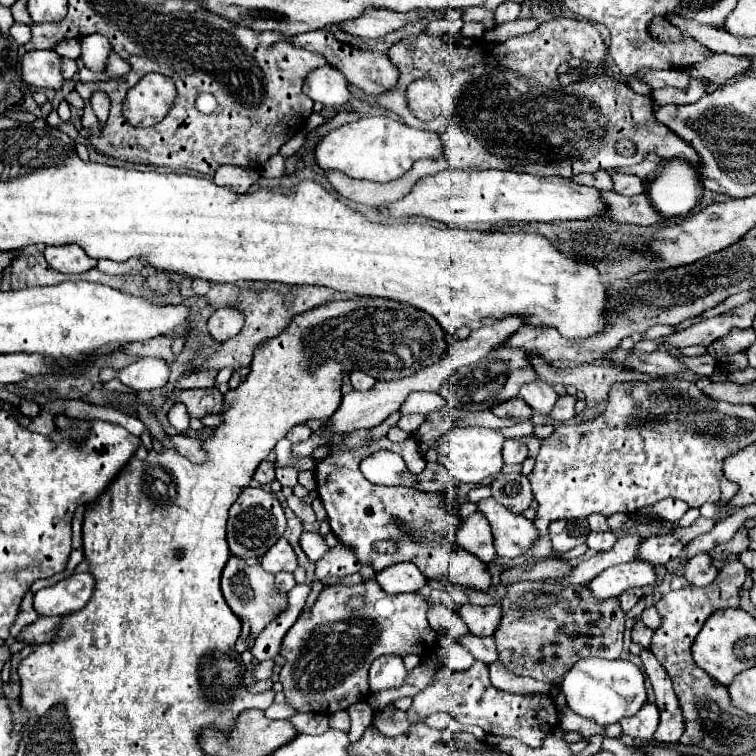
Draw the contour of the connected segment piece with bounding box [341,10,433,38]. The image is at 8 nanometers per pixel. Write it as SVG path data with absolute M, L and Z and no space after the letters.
M367 10L363 16L351 20L351 22L343 22L341 28L349 34L361 36L361 38L381 38L393 30L403 28L405 24L417 20L417 18L425 18L427 14L431 14L433 10L423 10L423 12L413 12L413 14L399 14L393 10Z

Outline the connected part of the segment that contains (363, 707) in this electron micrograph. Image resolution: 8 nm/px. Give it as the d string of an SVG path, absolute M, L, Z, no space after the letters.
M357 702L357 704L351 704L351 708L347 708L347 712L351 716L349 738L351 738L351 742L357 742L361 738L361 734L365 732L365 728L371 726L373 710L369 708L367 702Z

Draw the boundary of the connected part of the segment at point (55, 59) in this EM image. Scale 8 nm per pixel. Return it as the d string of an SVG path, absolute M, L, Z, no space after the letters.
M35 50L23 56L23 80L37 88L59 90L65 84L61 56L55 50Z

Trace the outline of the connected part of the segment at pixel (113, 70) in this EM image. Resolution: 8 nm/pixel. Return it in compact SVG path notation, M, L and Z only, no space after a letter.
M111 52L109 62L107 62L107 72L113 76L125 76L131 70L131 64L125 58L119 58L119 54Z

